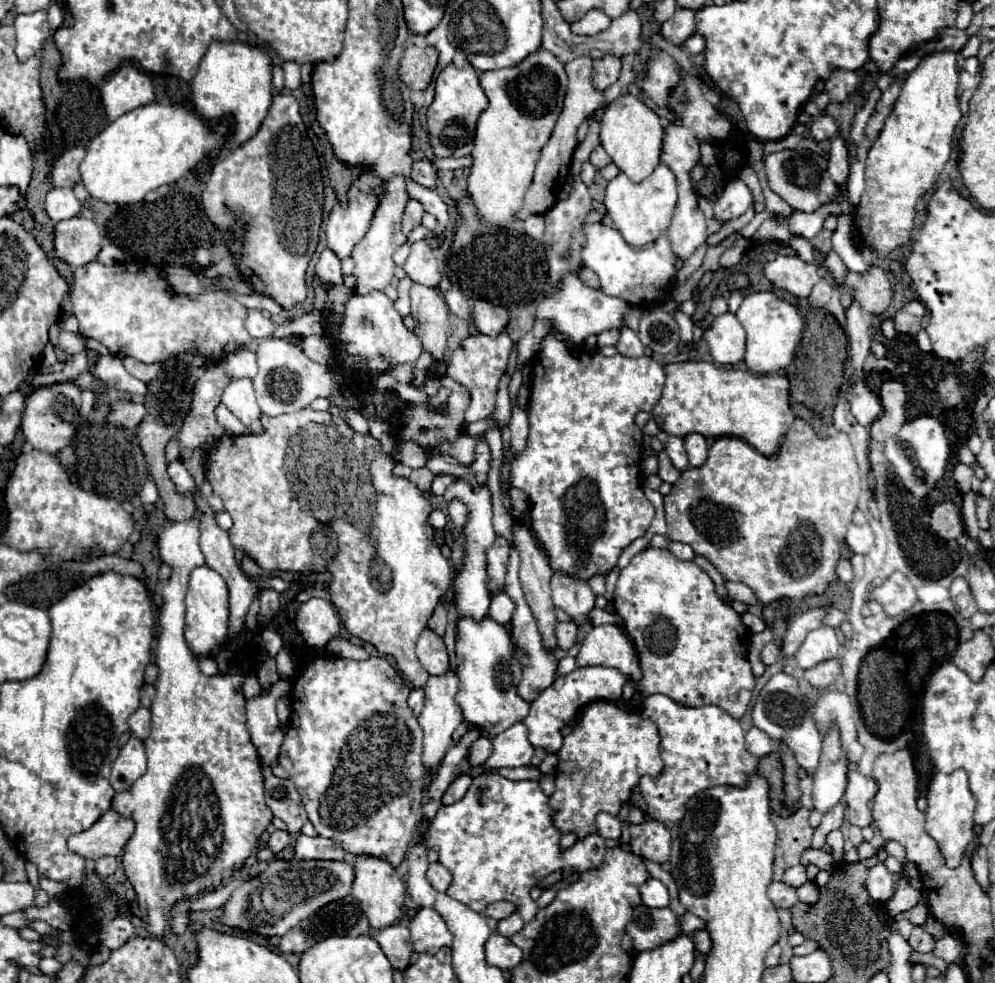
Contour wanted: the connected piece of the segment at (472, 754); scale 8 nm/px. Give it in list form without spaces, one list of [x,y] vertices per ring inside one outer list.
[[[482,735],[480,739],[476,739],[476,743],[472,743],[468,751],[468,761],[472,763],[472,767],[482,765],[490,757],[490,753],[492,753],[492,739]]]

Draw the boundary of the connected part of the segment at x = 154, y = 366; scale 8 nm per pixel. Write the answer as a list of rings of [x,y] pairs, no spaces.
[[[124,357],[122,363],[124,363],[124,367],[130,375],[134,375],[136,379],[140,379],[144,383],[150,383],[156,377],[156,373],[159,373],[163,367],[161,363],[150,363],[148,365],[148,363],[142,363],[142,361],[132,359],[132,357]]]

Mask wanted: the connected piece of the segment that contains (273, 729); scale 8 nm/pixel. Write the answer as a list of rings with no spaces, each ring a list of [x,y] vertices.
[[[280,679],[276,685],[268,689],[268,693],[262,693],[260,697],[246,701],[246,727],[262,765],[274,765],[278,761],[280,747],[286,739],[286,729],[278,719],[274,705],[276,699],[288,695],[288,691],[290,683],[286,679]]]

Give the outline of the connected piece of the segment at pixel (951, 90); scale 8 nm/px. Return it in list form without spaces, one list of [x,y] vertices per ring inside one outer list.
[[[946,49],[924,55],[920,65],[908,73],[902,83],[902,93],[894,111],[888,115],[882,133],[868,151],[866,189],[854,217],[854,235],[858,241],[886,257],[910,239],[916,201],[922,193],[934,187],[944,169],[960,119],[958,53]]]

